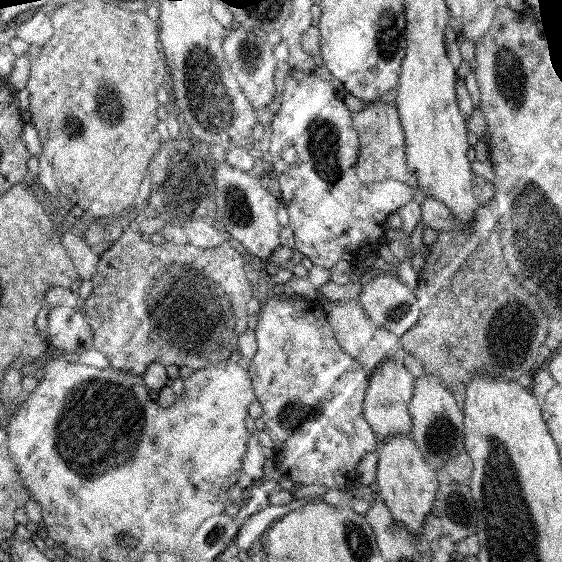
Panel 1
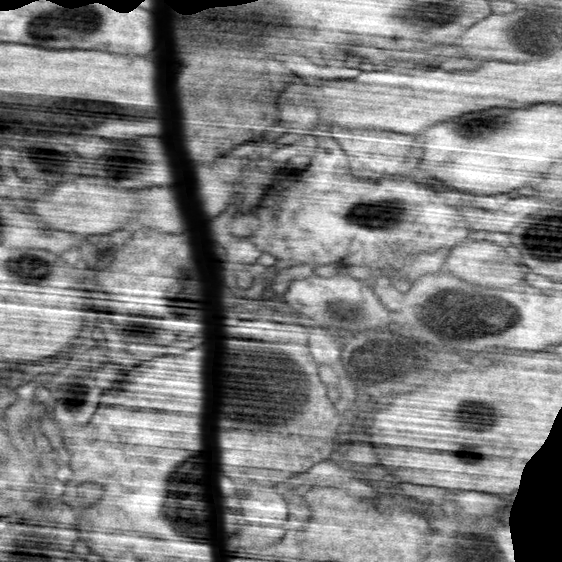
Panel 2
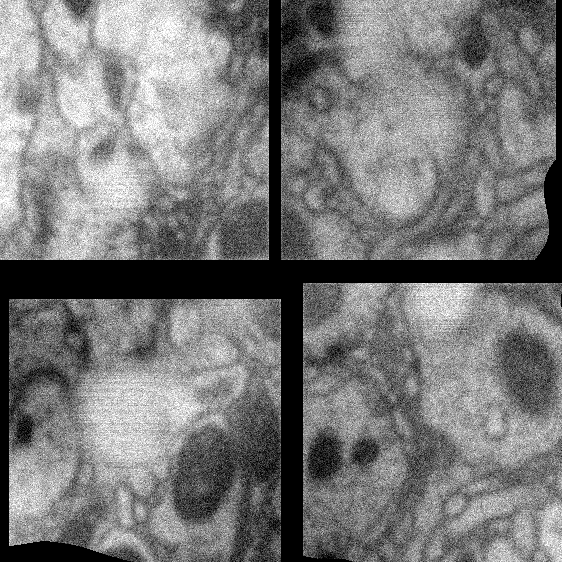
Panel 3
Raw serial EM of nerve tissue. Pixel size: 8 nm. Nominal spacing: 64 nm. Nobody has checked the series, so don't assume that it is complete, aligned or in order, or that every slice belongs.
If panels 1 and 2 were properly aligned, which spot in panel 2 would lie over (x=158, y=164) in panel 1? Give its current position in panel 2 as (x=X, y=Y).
(x=408, y=380)

